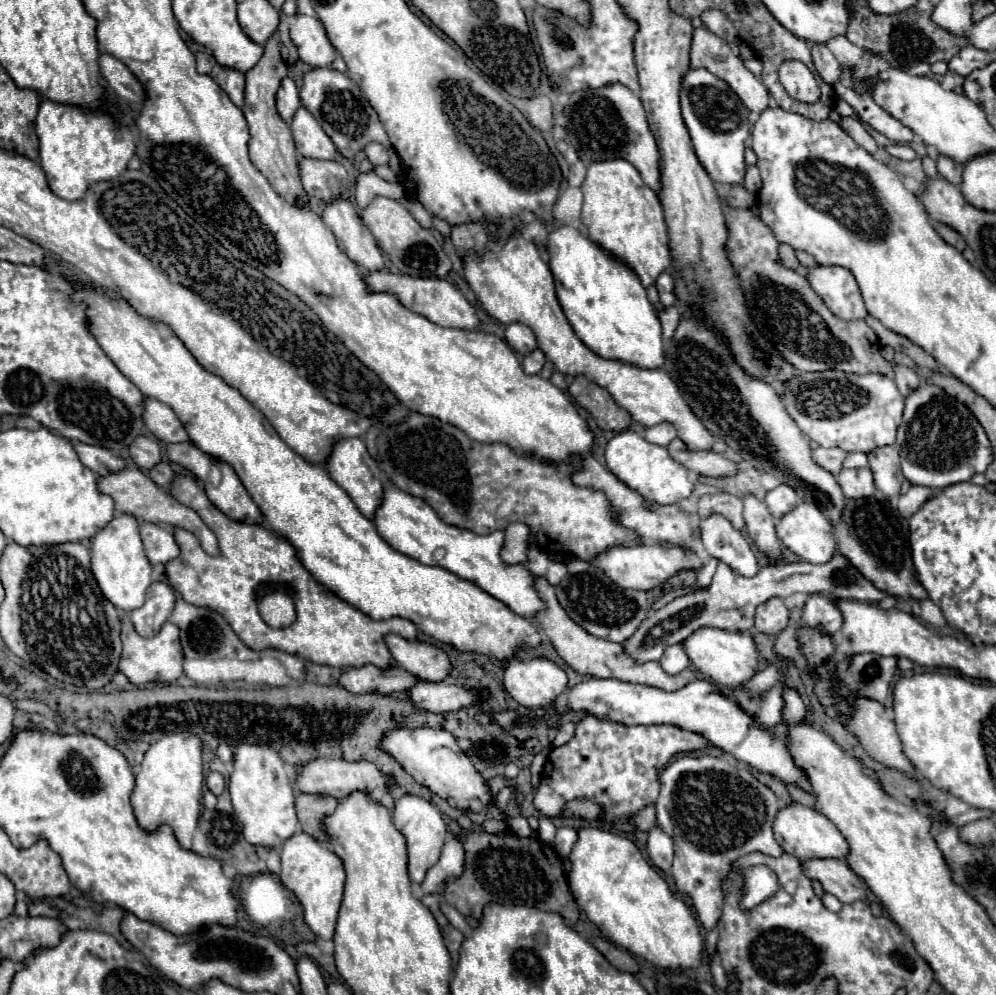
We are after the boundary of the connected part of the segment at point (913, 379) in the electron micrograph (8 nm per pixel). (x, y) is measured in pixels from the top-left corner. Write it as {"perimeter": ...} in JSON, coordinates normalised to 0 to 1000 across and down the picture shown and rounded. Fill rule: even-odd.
{"perimeter":[[[898,368],[898,374],[900,374],[900,388],[906,398],[912,398],[912,394],[916,394],[916,390],[922,390],[926,386],[924,380],[920,378],[920,374],[910,368]]]}

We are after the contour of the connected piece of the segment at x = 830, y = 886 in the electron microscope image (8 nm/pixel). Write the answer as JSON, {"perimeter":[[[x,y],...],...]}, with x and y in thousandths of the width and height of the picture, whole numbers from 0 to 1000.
{"perimeter":[[[807,864],[805,872],[813,884],[821,884],[827,896],[839,901],[845,909],[869,905],[869,888],[847,864]]]}

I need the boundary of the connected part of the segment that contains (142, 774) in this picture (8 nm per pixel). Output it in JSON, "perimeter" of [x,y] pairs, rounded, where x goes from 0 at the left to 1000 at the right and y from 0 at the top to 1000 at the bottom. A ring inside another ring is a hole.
{"perimeter":[[[167,738],[159,746],[155,746],[137,778],[137,790],[133,794],[131,806],[135,812],[135,820],[147,836],[157,836],[161,830],[171,830],[177,836],[177,844],[181,844],[183,852],[191,852],[191,844],[195,840],[199,818],[201,818],[201,802],[203,802],[203,748],[191,738]]]}

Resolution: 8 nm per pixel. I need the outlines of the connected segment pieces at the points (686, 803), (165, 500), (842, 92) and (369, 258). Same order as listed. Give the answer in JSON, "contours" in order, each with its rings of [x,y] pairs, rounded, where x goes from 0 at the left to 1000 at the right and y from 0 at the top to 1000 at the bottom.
{"contours":[[[[685,760],[673,766],[667,776],[663,778],[663,800],[659,804],[659,824],[661,830],[671,836],[677,844],[677,870],[673,874],[673,880],[677,882],[677,888],[681,896],[693,901],[697,917],[701,927],[707,931],[707,935],[715,935],[723,923],[725,913],[725,888],[723,884],[733,876],[735,866],[741,860],[753,858],[753,856],[765,856],[771,860],[785,860],[787,854],[779,848],[775,840],[775,824],[783,812],[781,802],[777,796],[763,788],[755,776],[737,770],[729,762],[717,762],[717,760]]],[[[122,470],[118,474],[112,474],[108,478],[100,478],[98,480],[98,490],[100,494],[112,498],[114,507],[116,507],[116,513],[118,515],[124,515],[124,517],[133,517],[137,519],[139,523],[143,525],[155,525],[155,527],[169,527],[169,529],[181,529],[193,537],[197,537],[201,541],[201,547],[203,551],[209,555],[209,557],[219,557],[219,545],[217,545],[217,539],[215,535],[201,523],[201,519],[181,507],[179,503],[175,503],[169,494],[165,494],[165,490],[157,488],[149,478],[147,474],[143,474],[141,470]]],[[[844,80],[839,83],[839,96],[853,105],[861,113],[865,123],[869,123],[871,127],[876,127],[880,133],[888,135],[896,143],[910,145],[918,139],[918,133],[910,129],[904,121],[894,117],[888,109],[884,109],[876,96],[859,94],[850,82]]],[[[347,201],[333,203],[325,215],[325,225],[335,233],[339,249],[367,271],[386,271],[388,259],[376,237],[361,223],[353,205]]]]}

